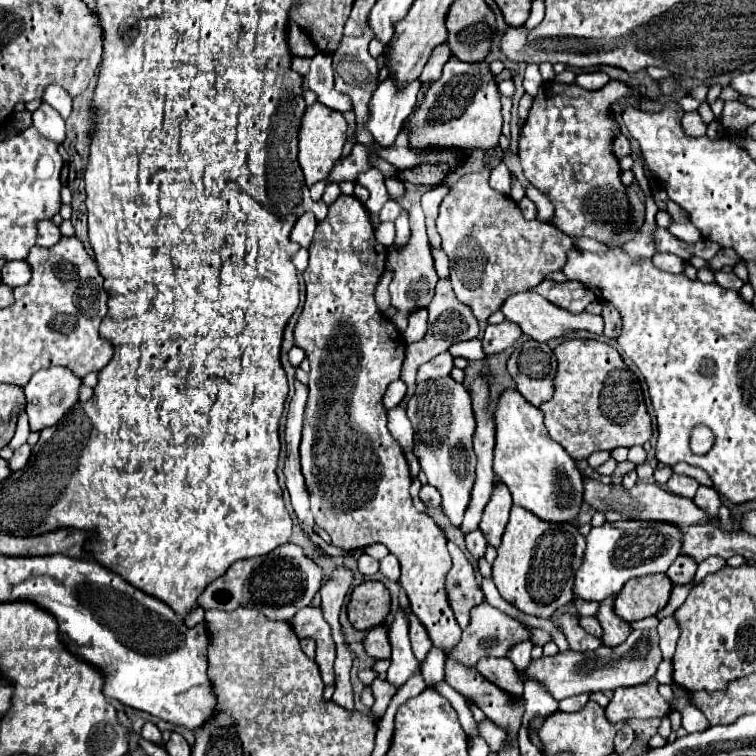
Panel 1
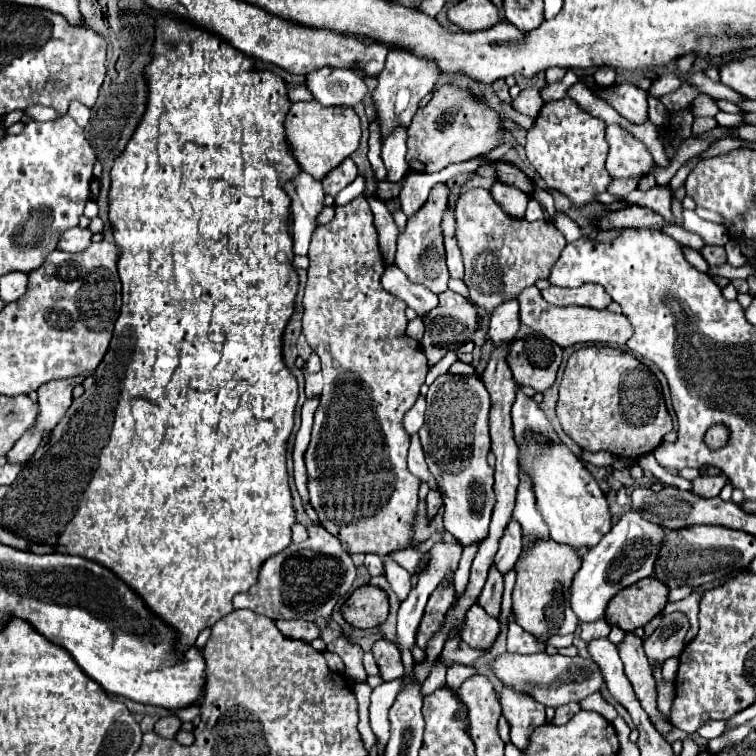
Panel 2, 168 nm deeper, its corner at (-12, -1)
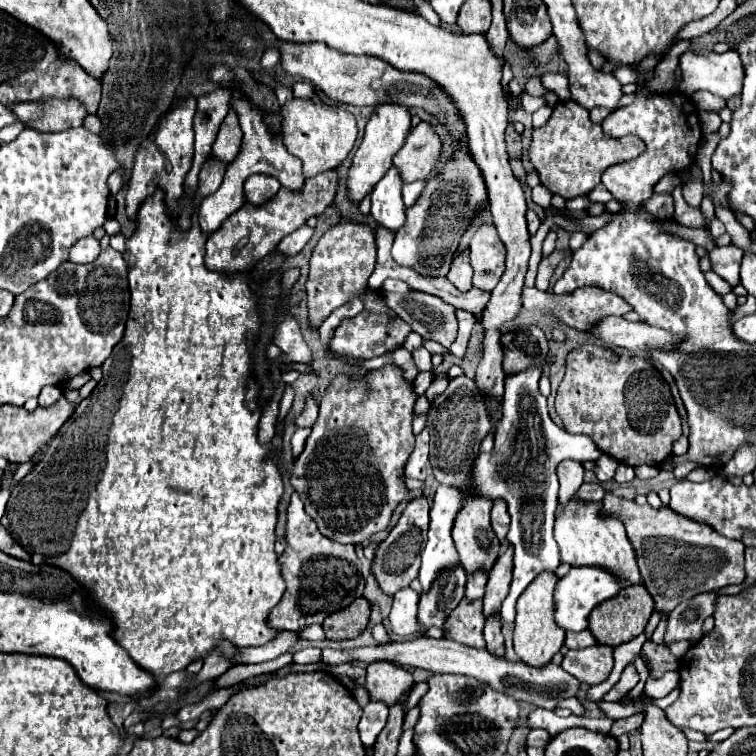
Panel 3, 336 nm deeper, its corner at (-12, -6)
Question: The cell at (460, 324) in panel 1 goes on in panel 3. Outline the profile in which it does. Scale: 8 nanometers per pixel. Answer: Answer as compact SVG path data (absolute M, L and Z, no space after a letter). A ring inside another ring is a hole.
M420 293L420 295L386 295L384 301L396 315L420 333L422 339L434 339L444 347L450 347L458 333L456 309L442 301L440 297Z

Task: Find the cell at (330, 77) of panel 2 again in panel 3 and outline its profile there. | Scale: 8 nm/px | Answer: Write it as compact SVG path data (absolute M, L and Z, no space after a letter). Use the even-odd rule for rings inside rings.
M304 81L294 83L292 91L294 91L294 97L300 97L300 99L314 99L316 97L316 89L310 83L304 83Z

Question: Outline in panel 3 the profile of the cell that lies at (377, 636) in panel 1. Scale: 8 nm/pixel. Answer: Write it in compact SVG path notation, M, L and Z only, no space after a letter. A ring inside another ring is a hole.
M376 661L370 663L366 671L366 689L372 701L384 701L386 705L396 703L396 699L414 685L412 673L396 663Z

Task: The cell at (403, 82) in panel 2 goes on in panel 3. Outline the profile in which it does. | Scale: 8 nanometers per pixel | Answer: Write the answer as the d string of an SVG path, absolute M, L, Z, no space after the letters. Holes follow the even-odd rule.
M380 103L374 107L374 113L366 125L364 139L362 139L362 143L352 159L352 167L348 171L348 191L354 201L362 201L362 197L366 193L370 193L372 187L384 177L384 173L392 165L392 155L396 155L400 151L400 147L404 145L404 141L410 133L410 125L412 125L410 107L396 105L396 103Z

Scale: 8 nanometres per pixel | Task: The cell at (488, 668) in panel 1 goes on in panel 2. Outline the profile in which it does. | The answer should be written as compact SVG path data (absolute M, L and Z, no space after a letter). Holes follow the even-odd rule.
M512 688L502 690L500 704L502 704L502 716L510 724L512 744L518 750L526 750L532 730L546 722L544 706L540 706L526 694L516 694Z

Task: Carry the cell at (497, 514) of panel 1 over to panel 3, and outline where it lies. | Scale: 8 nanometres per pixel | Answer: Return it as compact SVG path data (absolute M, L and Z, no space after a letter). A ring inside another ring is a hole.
M508 545L506 551L496 559L494 567L490 569L486 595L482 599L484 601L484 615L498 611L502 599L508 595L508 587L512 581L512 553L514 553L514 547Z

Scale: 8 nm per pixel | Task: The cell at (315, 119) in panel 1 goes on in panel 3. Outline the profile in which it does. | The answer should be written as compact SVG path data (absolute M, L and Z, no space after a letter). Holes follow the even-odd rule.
M292 99L282 107L282 141L284 147L302 161L302 171L306 177L336 169L352 151L358 129L352 113L336 109L334 105L314 103L308 99Z

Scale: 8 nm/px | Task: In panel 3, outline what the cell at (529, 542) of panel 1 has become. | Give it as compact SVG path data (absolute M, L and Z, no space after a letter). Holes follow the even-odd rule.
M542 571L530 585L524 589L524 593L518 597L516 603L516 627L514 627L514 651L516 655L534 667L542 667L548 663L554 653L560 651L566 631L554 621L554 611L556 611L556 601L554 601L554 591L558 583L558 575L554 571Z

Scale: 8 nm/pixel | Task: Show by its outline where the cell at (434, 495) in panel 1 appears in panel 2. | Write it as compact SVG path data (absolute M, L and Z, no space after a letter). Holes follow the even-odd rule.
M430 490L428 496L426 496L426 514L428 514L428 520L432 520L438 512L438 508L442 506L442 496L438 490Z

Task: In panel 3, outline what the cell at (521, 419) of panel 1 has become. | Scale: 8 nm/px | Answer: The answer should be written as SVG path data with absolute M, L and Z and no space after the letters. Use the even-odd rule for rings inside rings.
M572 495L566 505L558 503L554 537L560 547L560 557L564 563L570 563L574 567L580 567L580 565L606 567L614 575L618 575L624 585L634 585L642 581L636 565L636 555L634 555L632 543L628 541L626 529L620 519L616 519L614 515L602 513L602 501L578 501L576 495Z

